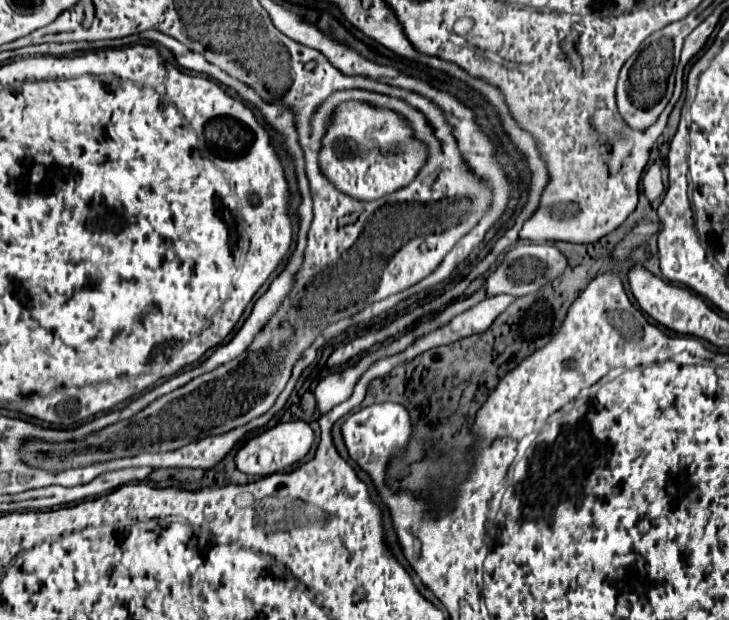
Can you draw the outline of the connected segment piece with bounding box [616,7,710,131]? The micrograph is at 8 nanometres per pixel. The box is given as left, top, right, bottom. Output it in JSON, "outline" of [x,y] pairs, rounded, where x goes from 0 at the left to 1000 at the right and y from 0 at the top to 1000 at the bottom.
{"outline":[[[974,11],[968,18],[963,18],[960,24],[955,24],[955,27],[919,37],[911,47],[894,53],[881,69],[881,76],[875,82],[875,92],[872,95],[867,92],[856,102],[856,108],[850,115],[845,160],[848,160],[848,179],[850,179],[853,192],[867,208],[872,208],[872,211],[889,208],[903,192],[903,185],[908,182],[914,166],[919,163],[922,144],[925,144],[925,115],[927,115],[927,105],[930,105],[930,85],[936,82],[938,60],[966,31],[966,24],[971,24],[971,18],[974,18]]]}

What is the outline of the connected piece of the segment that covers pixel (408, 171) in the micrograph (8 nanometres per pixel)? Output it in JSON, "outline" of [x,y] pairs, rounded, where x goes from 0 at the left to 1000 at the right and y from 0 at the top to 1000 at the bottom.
{"outline":[[[494,163],[469,166],[461,176],[442,231],[439,266],[444,282],[450,282],[466,308],[499,324],[519,321],[560,298],[571,285],[571,276],[576,276],[584,244],[582,234],[565,221],[560,198],[549,185]]]}

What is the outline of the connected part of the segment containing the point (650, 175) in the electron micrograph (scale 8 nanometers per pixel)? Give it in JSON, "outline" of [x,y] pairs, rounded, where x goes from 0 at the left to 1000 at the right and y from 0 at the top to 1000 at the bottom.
{"outline":[[[892,266],[886,282],[881,285],[881,305],[889,324],[900,324],[911,305],[908,289],[905,289],[905,269],[903,266]]]}

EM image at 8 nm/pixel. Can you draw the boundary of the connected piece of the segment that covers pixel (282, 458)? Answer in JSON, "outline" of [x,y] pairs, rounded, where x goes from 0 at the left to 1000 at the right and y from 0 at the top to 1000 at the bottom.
{"outline":[[[395,679],[395,682],[381,682],[365,695],[359,695],[357,702],[351,705],[343,705],[326,727],[324,727],[324,753],[332,760],[332,763],[340,763],[340,766],[354,766],[354,769],[362,769],[362,766],[373,766],[373,763],[381,763],[392,753],[398,753],[401,747],[412,744],[428,721],[428,711],[431,711],[431,695],[425,692],[422,682],[417,679]]]}

